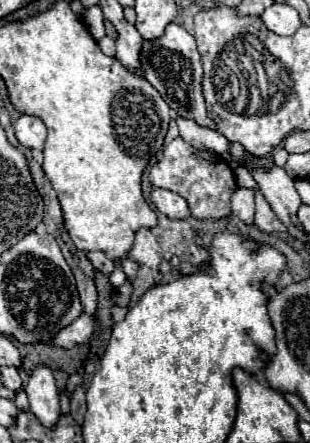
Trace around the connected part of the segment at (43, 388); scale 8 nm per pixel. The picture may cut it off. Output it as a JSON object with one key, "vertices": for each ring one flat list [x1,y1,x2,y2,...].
{"vertices":[[36,367,24,387,30,399,30,411,44,427,54,427,60,417,60,395,54,375,48,367]]}

